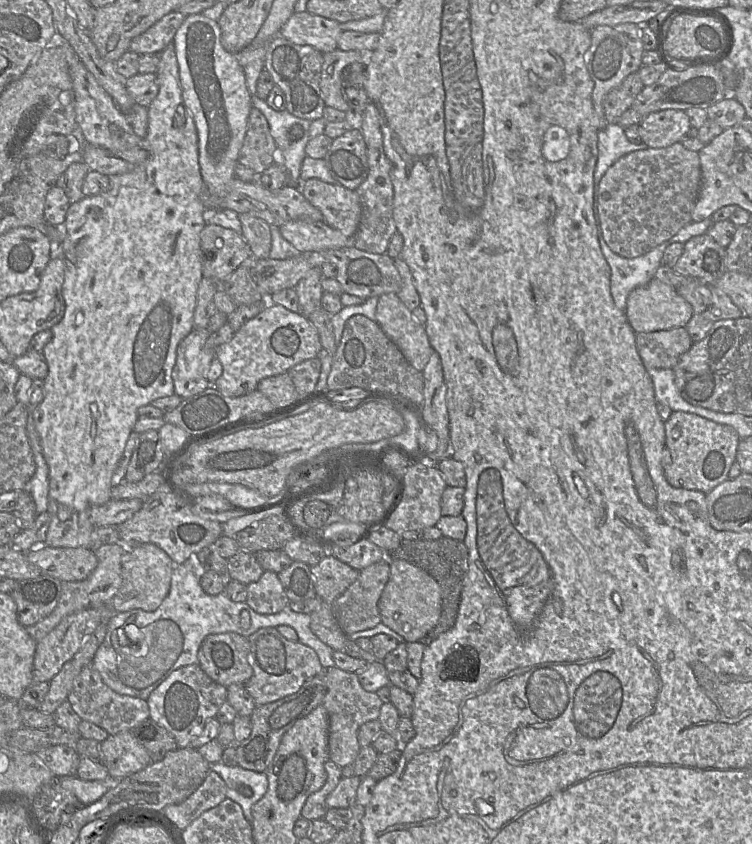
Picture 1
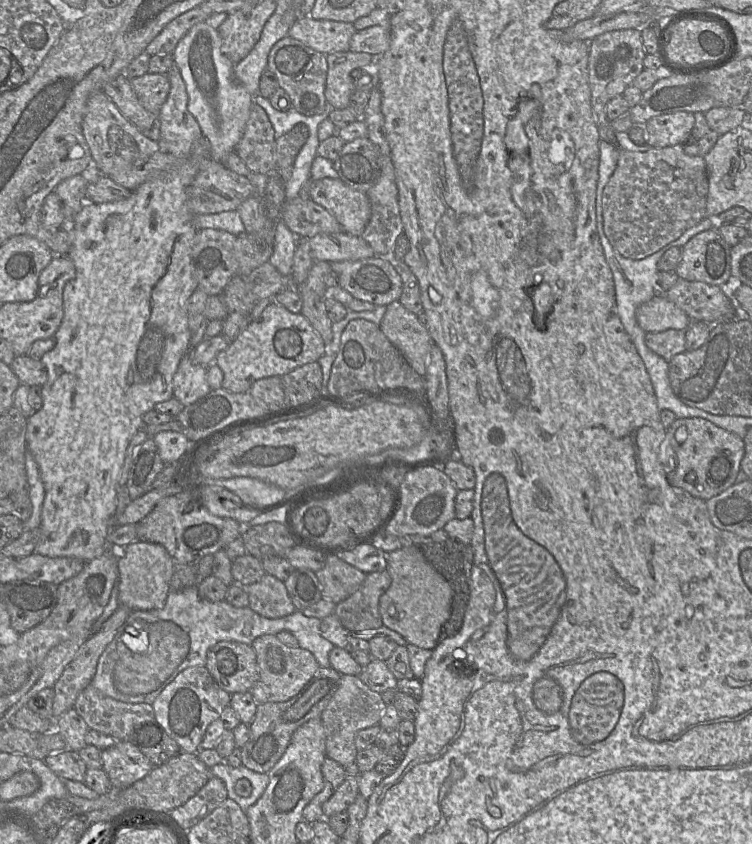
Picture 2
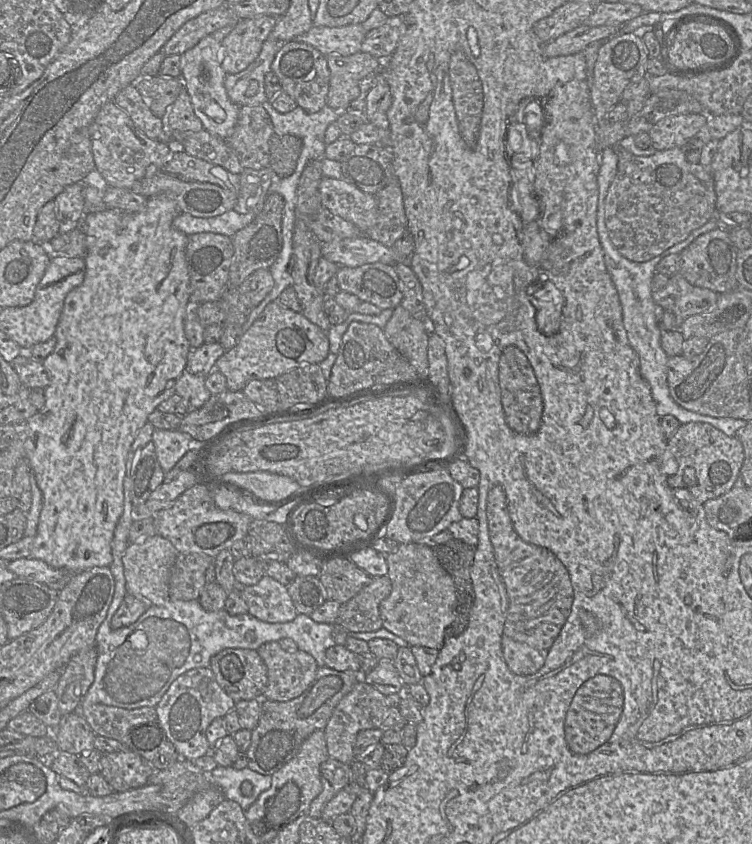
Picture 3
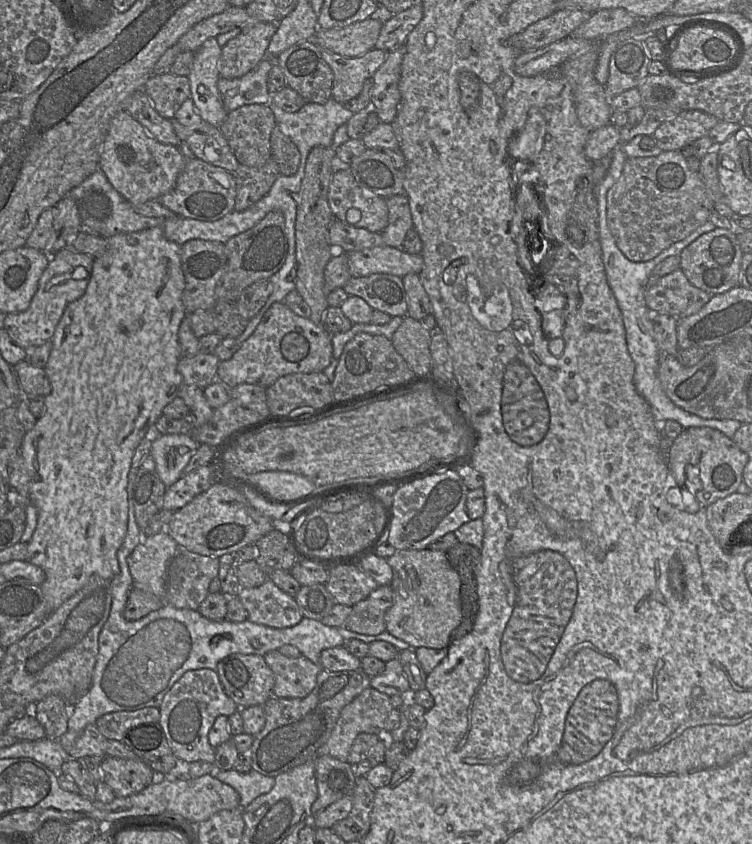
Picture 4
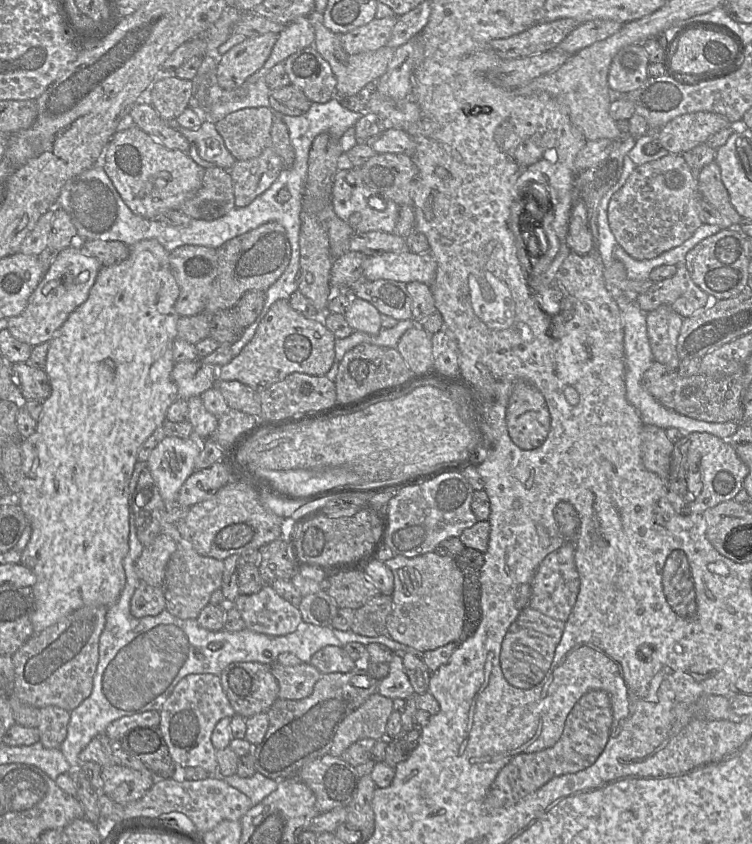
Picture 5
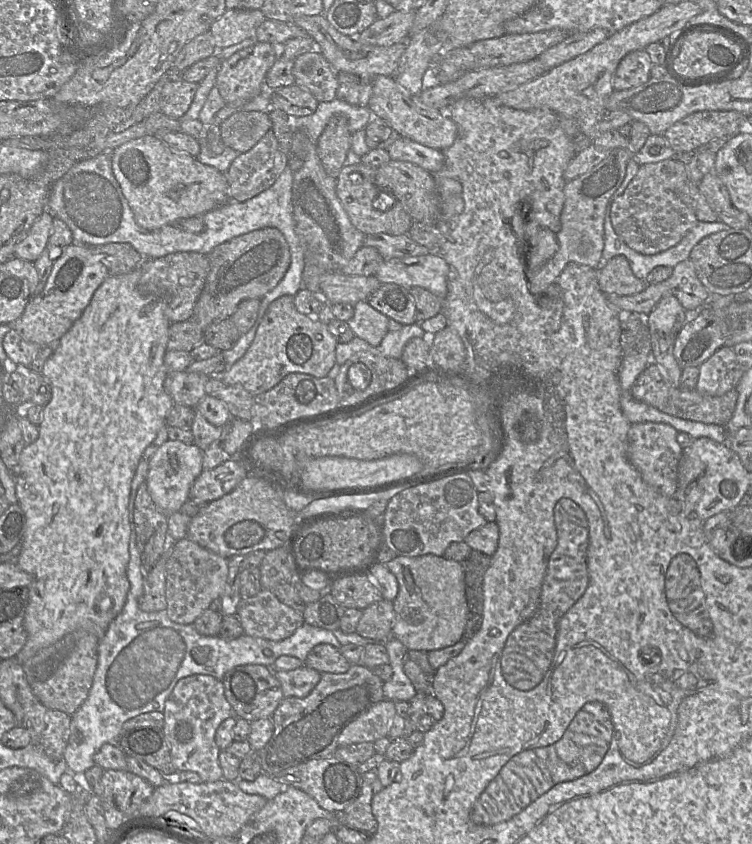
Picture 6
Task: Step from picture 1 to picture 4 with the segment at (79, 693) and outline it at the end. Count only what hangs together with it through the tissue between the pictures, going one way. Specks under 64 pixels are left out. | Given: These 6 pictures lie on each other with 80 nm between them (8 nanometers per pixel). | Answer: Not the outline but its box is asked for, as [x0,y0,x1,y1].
[95,707,159,741]

